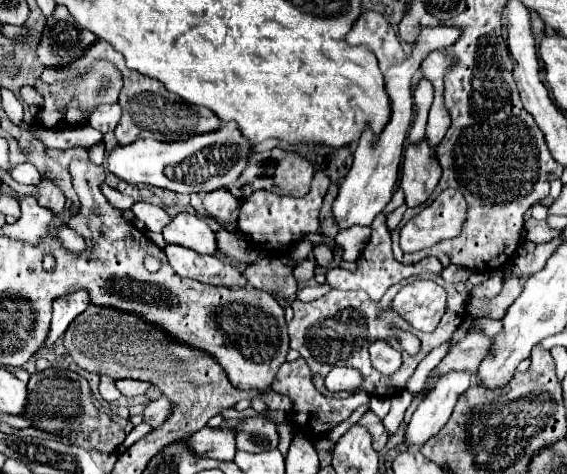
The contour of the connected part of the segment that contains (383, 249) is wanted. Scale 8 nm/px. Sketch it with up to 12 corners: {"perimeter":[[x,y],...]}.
{"perimeter":[[383,213],[357,269],[327,271],[331,289],[385,291],[429,271],[429,259],[403,265],[393,257]]}

